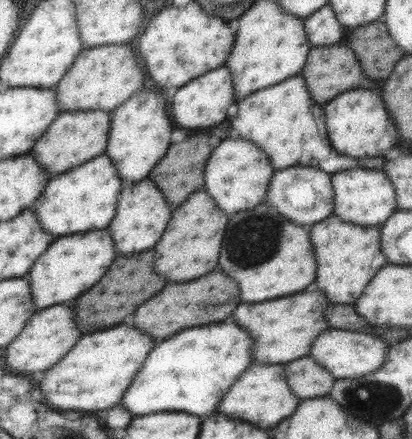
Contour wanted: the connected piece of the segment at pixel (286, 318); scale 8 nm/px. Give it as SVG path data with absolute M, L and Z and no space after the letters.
M300 291L290 297L274 299L274 301L262 301L262 303L240 303L238 309L233 311L231 318L244 327L252 337L252 355L256 363L287 364L291 361L306 357L312 348L312 342L324 330L328 330L326 309L332 306L332 301L316 291Z

